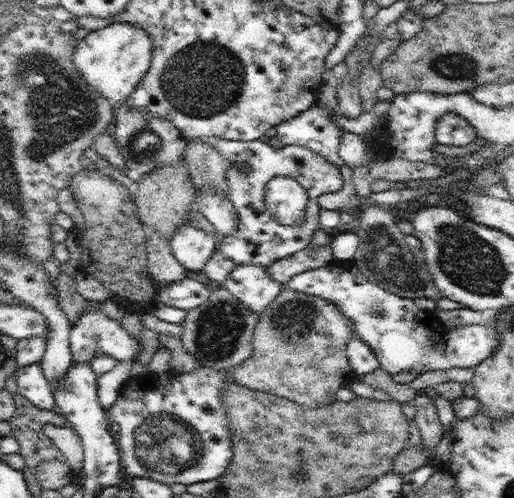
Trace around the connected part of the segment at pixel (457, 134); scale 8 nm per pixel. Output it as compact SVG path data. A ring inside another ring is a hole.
M448 112L435 120L436 142L444 145L465 146L477 140L475 127L463 116Z

